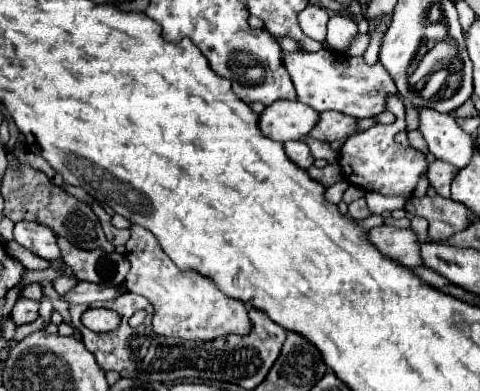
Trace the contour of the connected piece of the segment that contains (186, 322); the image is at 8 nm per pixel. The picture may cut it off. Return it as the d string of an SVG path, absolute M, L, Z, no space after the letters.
M132 225L130 233L130 241L126 243L126 259L130 261L126 287L130 293L142 295L152 303L152 329L156 335L180 337L186 341L214 341L226 335L250 333L252 321L248 317L248 307L242 301L222 295L222 291L218 291L208 277L200 277L198 273L182 273L148 229Z

